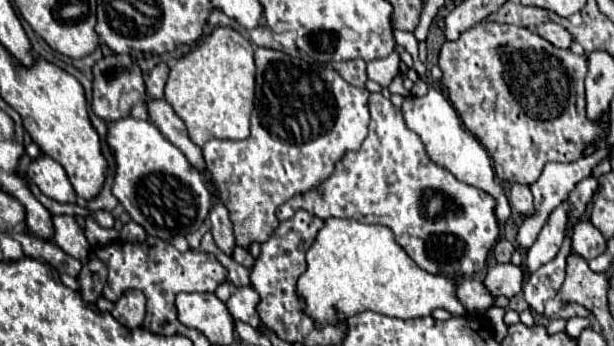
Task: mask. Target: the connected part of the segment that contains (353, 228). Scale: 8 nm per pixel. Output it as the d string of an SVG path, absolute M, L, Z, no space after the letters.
M324 219L324 227L318 231L314 245L306 253L308 269L300 275L296 285L296 295L304 301L304 311L312 317L314 325L322 329L324 325L340 325L348 317L362 313L366 309L400 319L426 317L434 309L446 309L452 315L466 315L466 309L456 301L456 277L432 275L418 267L400 245L394 241L394 235L384 225L368 225L356 219Z

